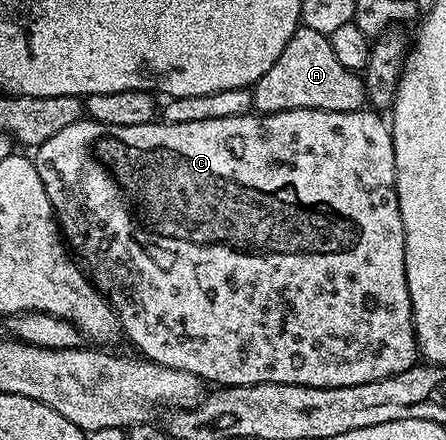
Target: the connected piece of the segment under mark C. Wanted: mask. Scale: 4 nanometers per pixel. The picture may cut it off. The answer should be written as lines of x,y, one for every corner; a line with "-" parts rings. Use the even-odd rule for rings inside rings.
295,108
285,112
245,112
243,116
228,118
206,118
206,122
174,122
166,124
153,122
142,126
114,126
103,124
91,118
81,118
66,130
58,130
52,138
46,138
40,147
35,149
34,163
38,170
38,178
42,178
42,186
46,186
46,198
50,198
50,206
56,211
56,218
67,247
74,253
75,259
82,265
89,280
103,296
108,297
109,304
116,311
120,320
121,333
140,348
139,355
153,364
161,364
174,370
182,370
194,374
212,386
233,388
239,384
301,384
315,388
341,388
342,386
358,386
366,382
378,382
382,378
390,378
394,374
402,374
410,370
418,360
416,331
412,321
412,303
406,286
406,262
404,261
404,227
402,214
398,210
398,194
396,193
396,163
394,162
394,142
389,121
384,120
379,111
361,110
359,112
323,112
313,108

